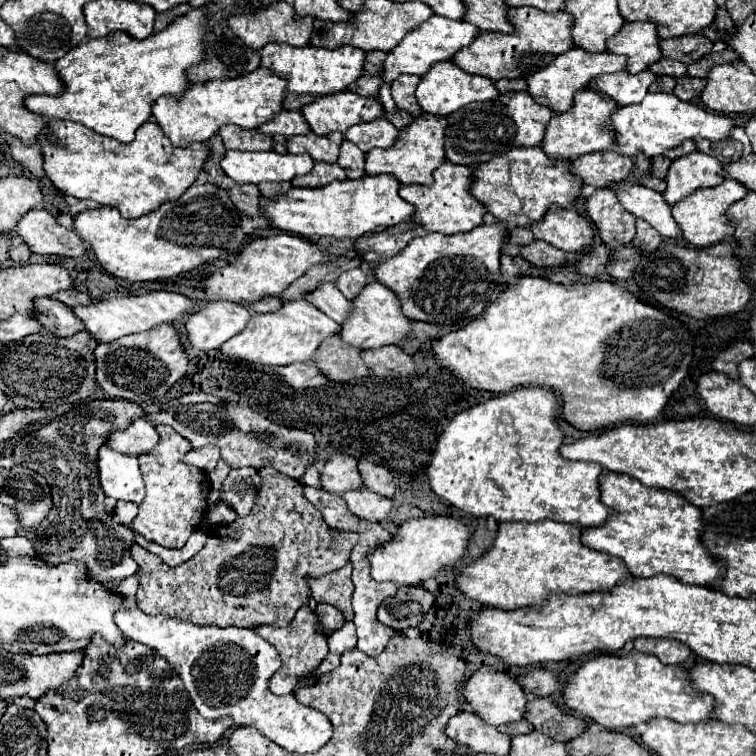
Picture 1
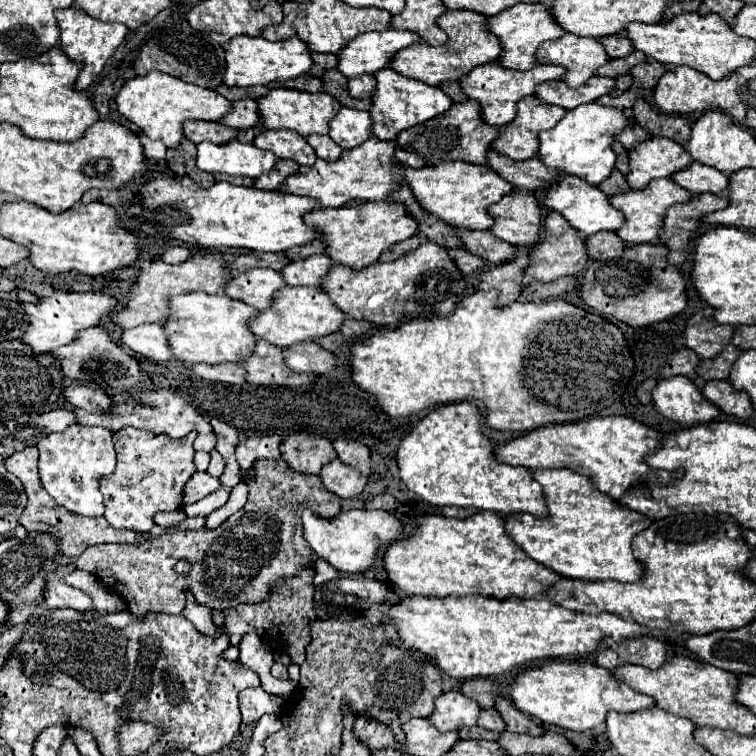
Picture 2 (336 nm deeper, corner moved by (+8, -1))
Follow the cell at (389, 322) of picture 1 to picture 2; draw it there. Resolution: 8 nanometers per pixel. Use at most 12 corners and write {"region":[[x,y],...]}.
{"region":[[285,287],[249,331],[271,345],[331,335],[345,315],[321,289]]}

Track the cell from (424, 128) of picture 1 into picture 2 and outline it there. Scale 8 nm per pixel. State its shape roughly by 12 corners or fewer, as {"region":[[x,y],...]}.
{"region":[[369,137],[277,191],[321,207],[383,201],[403,183],[395,141]]}

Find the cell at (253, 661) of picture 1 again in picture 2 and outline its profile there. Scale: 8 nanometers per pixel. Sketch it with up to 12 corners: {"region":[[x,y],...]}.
{"region":[[55,573],[45,577],[49,609],[93,609],[89,595],[69,587]]}

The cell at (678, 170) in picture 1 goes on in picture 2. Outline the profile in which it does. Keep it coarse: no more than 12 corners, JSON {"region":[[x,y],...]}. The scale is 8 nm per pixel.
{"region":[[649,137],[629,151],[631,189],[691,163],[683,145]]}

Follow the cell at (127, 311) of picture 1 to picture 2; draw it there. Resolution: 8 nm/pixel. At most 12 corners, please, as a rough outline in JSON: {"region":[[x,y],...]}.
{"region":[[103,293],[23,303],[19,341],[49,353],[117,309]]}

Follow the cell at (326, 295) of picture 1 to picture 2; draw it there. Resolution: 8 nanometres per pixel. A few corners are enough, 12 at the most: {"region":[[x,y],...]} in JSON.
{"region":[[273,269],[233,273],[223,293],[255,309],[267,309],[285,287]]}

